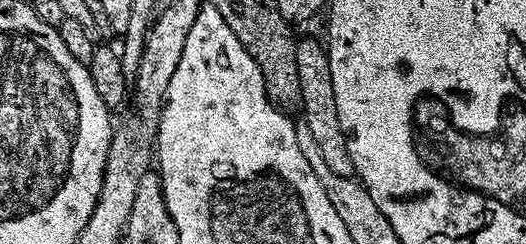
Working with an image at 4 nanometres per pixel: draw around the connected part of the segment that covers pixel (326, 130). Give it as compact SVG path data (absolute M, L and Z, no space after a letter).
M312 37L306 38L305 41L304 38L297 40L296 50L298 51L298 83L302 86L299 106L304 109L302 124L310 127L310 135L314 135L314 140L318 142L326 167L330 167L334 175L353 176L356 168L354 159L350 159L348 136L342 131L342 123L338 119L338 107L334 99L334 79L330 79L328 50Z

